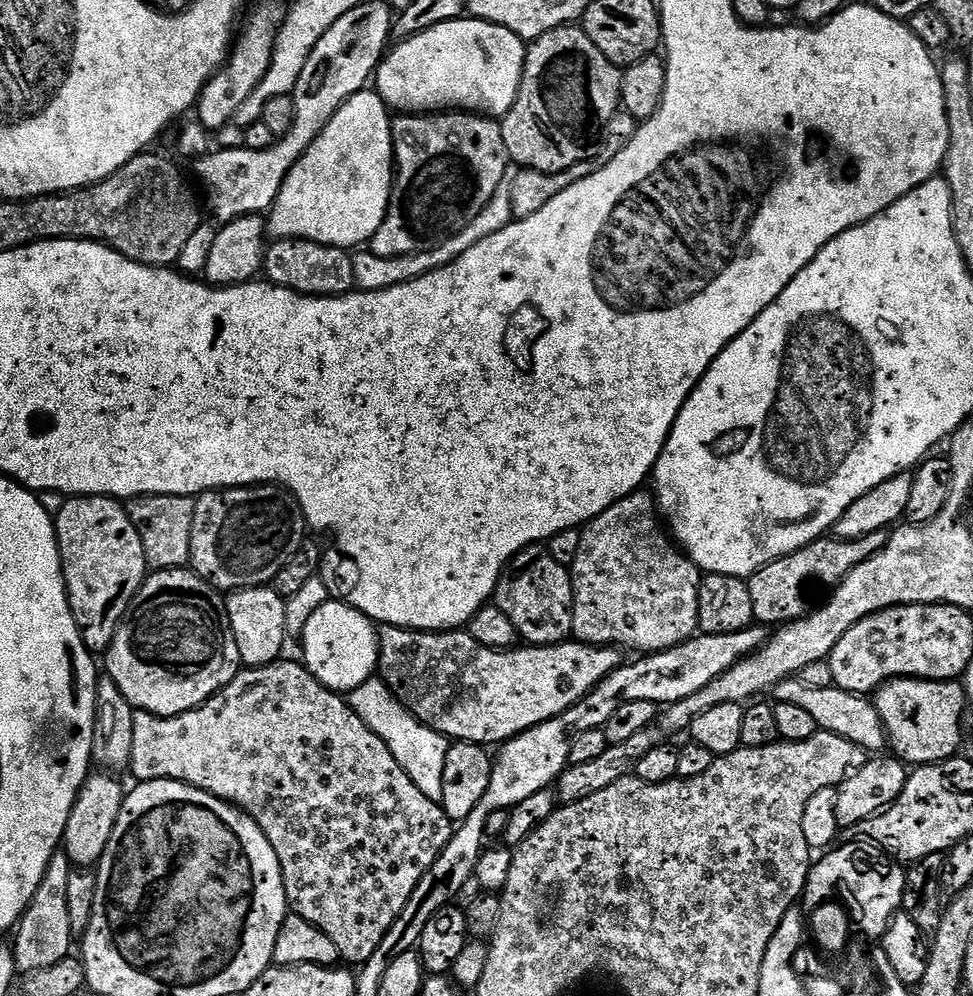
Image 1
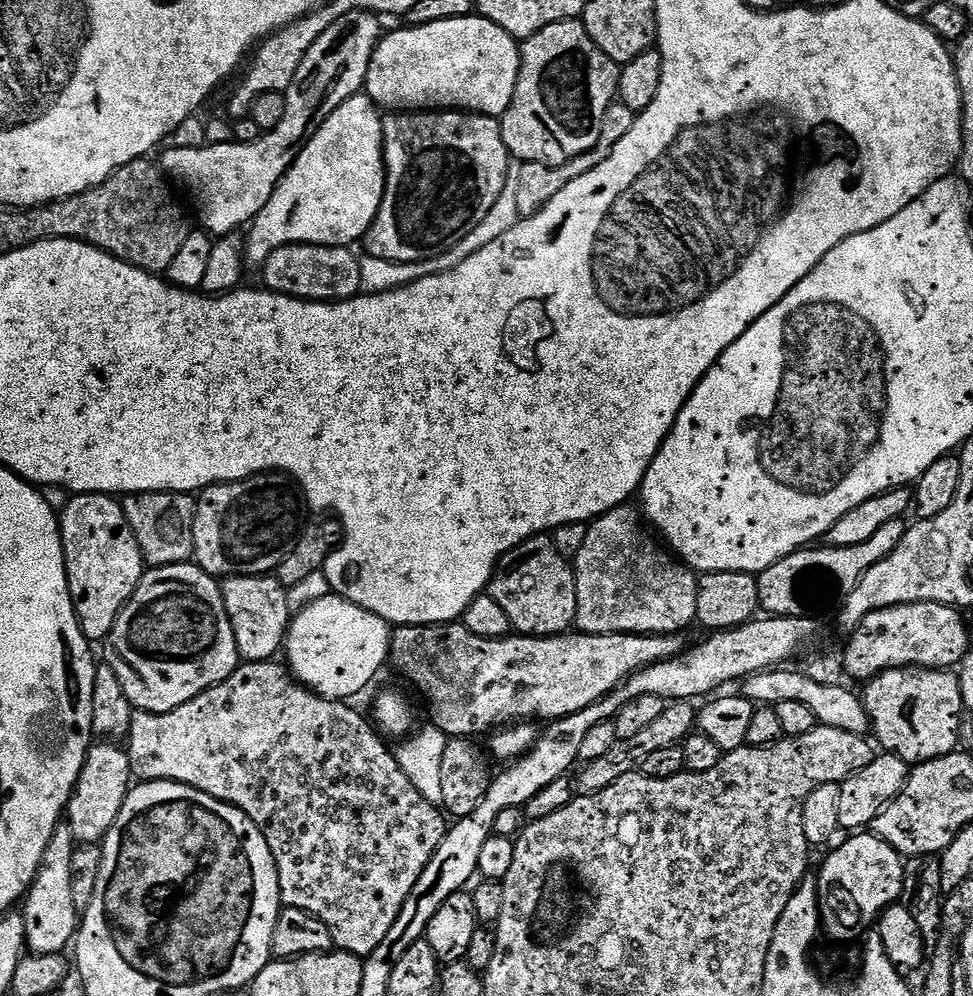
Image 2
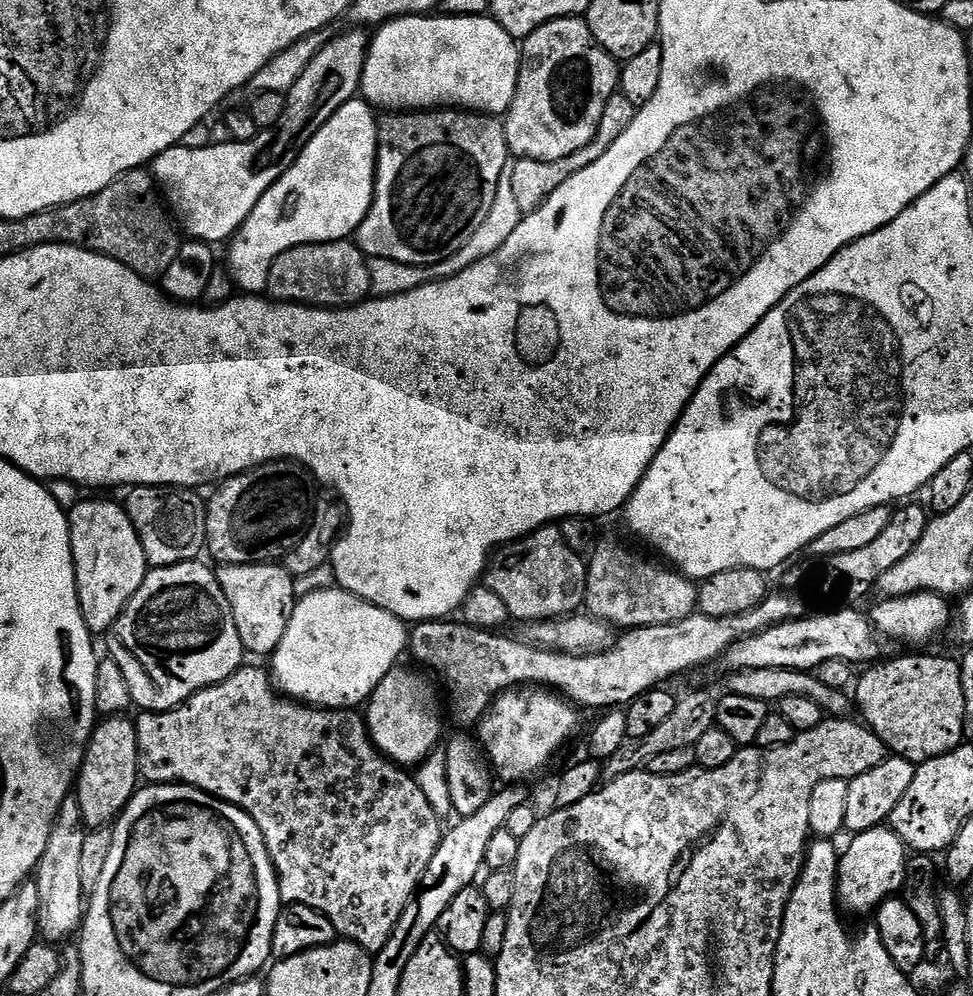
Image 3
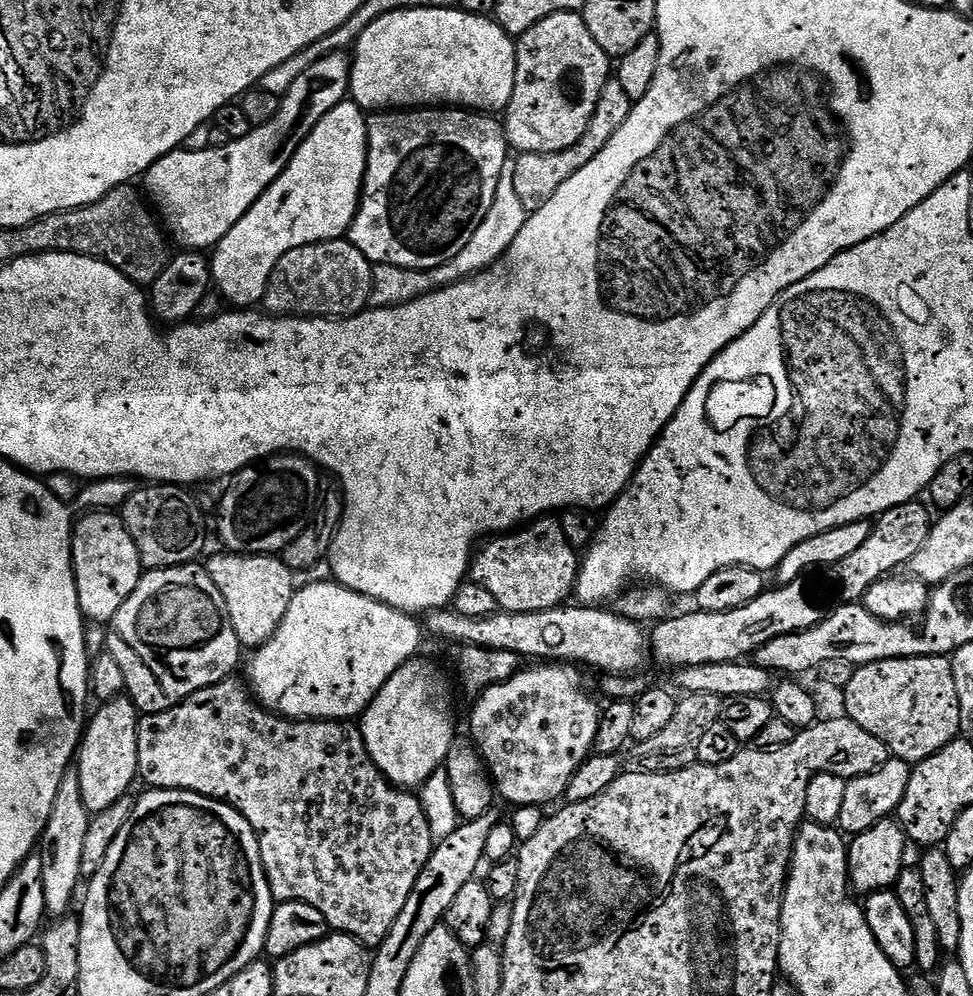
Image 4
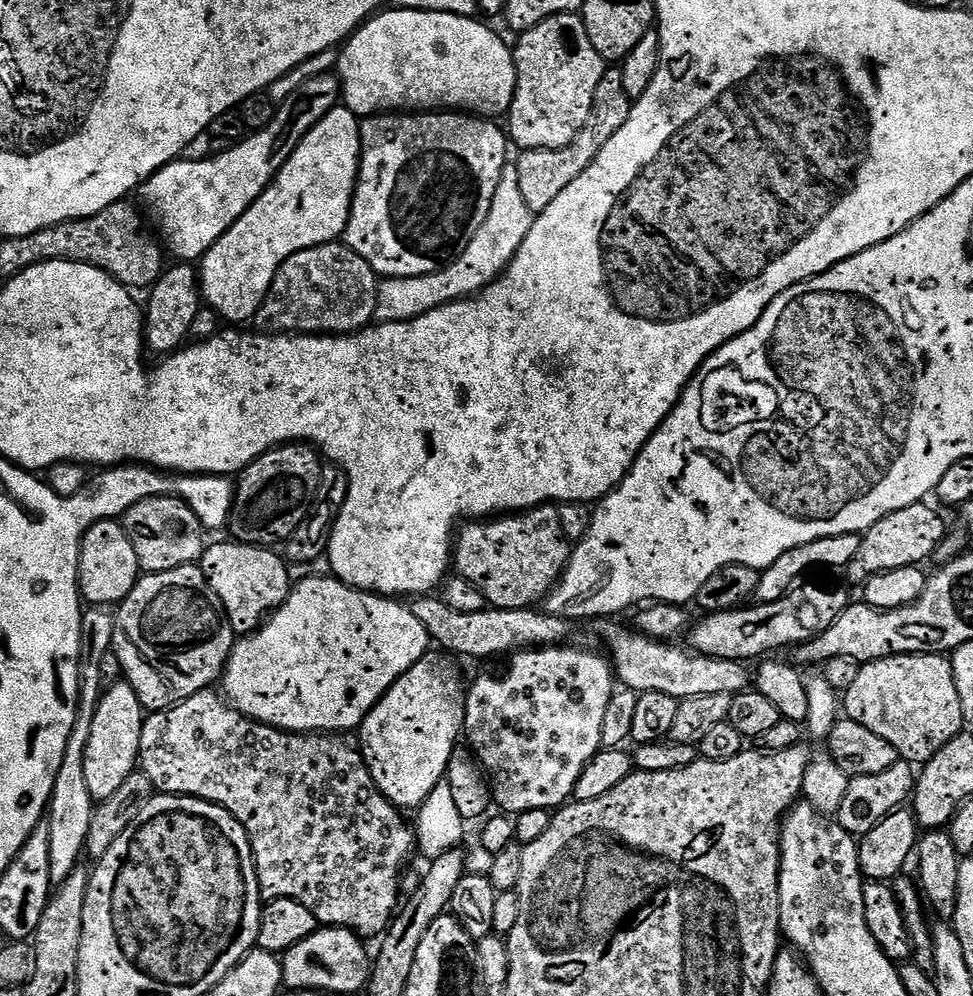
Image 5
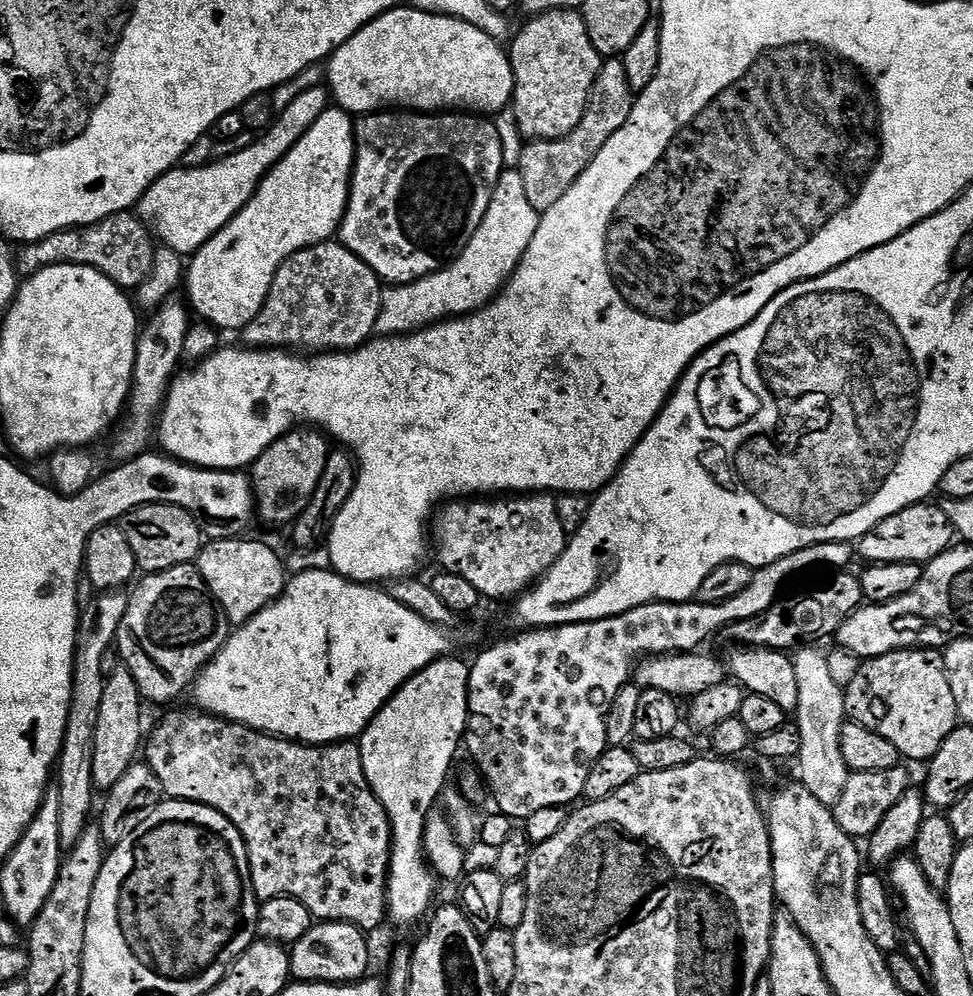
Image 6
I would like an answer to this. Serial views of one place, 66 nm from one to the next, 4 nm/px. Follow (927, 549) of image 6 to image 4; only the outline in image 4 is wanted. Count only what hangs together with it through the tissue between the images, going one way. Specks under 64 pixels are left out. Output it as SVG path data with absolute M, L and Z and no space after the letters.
M920 502L899 504L890 510L880 513L872 524L870 538L854 554L842 558L842 562L831 565L832 580L836 583L836 592L845 604L863 601L865 594L879 580L885 579L903 566L911 565L914 554L926 546L926 538L930 534L934 516L931 516Z

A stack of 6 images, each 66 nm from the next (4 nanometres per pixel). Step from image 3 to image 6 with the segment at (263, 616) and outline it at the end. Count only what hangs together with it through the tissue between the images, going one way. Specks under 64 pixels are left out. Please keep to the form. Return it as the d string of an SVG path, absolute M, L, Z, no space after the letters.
M248 539L208 540L198 557L202 578L232 626L244 624L263 608L269 608L284 593L286 583L284 564L279 554L260 540Z

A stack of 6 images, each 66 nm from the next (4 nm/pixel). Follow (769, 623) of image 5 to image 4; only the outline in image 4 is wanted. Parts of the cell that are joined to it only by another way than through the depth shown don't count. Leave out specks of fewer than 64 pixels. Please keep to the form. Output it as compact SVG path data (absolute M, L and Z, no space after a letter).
M803 583L786 584L769 587L754 602L746 602L746 606L738 606L738 610L722 610L721 612L701 612L691 610L685 616L673 615L655 625L650 632L650 648L656 651L656 660L671 670L689 668L690 666L706 666L707 664L734 664L751 657L766 642L774 638L782 638L782 634L794 634L807 628L814 628L822 619L822 611L812 601L812 596L803 588Z

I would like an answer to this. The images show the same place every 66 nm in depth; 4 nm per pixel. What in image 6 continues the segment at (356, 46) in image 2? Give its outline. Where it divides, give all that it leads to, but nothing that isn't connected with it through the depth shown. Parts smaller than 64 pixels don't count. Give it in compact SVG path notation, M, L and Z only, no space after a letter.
M317 86L298 94L290 106L279 109L270 127L260 136L265 135L261 140L253 139L246 147L229 151L229 156L213 159L203 167L177 166L159 176L142 194L134 209L135 215L163 247L172 248L185 258L191 257L248 205L268 171L288 155L309 126L318 122L320 115L329 107L327 87Z

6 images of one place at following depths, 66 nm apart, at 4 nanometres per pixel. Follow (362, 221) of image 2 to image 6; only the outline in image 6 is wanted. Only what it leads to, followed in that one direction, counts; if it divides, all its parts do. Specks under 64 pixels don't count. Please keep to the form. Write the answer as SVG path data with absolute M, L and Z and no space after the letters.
M330 106L320 115L318 122L314 122L306 130L306 134L300 141L293 146L287 156L268 171L264 181L260 183L260 188L250 198L250 202L235 218L230 221L224 229L218 234L214 234L214 238L210 238L203 244L196 253L191 257L190 263L186 268L186 286L188 284L187 303L190 305L191 311L196 312L201 321L211 324L219 330L225 328L236 328L243 330L250 321L262 310L264 299L270 294L270 286L274 282L274 274L282 266L282 262L286 262L295 252L301 252L304 248L313 248L315 244L323 244L331 241L337 235L340 224L344 220L344 212L348 208L348 189L352 183L352 170L356 163L356 133L354 131L354 120L349 113L345 112L339 106Z

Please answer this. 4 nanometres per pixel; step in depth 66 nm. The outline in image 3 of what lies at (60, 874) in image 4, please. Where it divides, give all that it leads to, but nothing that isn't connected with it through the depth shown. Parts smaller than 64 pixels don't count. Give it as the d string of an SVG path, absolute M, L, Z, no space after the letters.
M75 799L65 800L64 807L52 826L52 833L46 842L46 850L34 873L36 885L36 926L39 935L45 941L64 940L79 929L86 911L86 890L81 887L78 878L78 862L82 856L82 821L77 811Z

